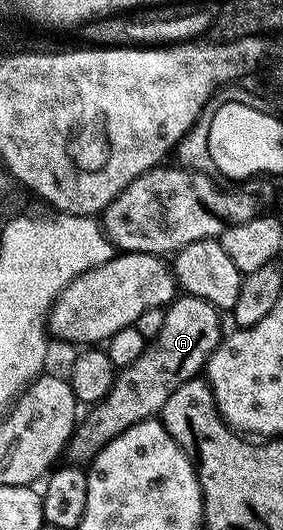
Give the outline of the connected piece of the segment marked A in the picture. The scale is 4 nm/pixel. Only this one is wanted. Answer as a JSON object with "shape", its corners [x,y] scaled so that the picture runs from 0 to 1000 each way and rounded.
{"shape":[[[622,557],[583,581],[583,608],[569,630],[527,643],[519,658],[452,694],[417,696],[399,728],[367,755],[353,755],[290,787],[244,840],[247,866],[293,879],[343,858],[413,819],[456,811],[502,792],[558,787],[576,775],[597,743],[661,717],[686,717],[731,692],[731,677],[774,651],[777,583],[756,581],[693,558]]]}

